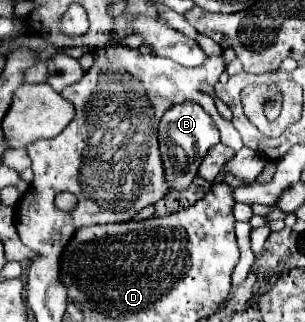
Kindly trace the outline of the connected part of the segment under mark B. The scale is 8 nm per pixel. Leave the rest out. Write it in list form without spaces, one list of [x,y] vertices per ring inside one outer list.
[[[183,102],[169,108],[169,112],[161,118],[159,124],[159,148],[165,164],[165,174],[171,190],[183,190],[191,186],[197,176],[197,166],[211,146],[219,142],[219,128],[213,122],[211,114],[207,114],[197,102]]]

